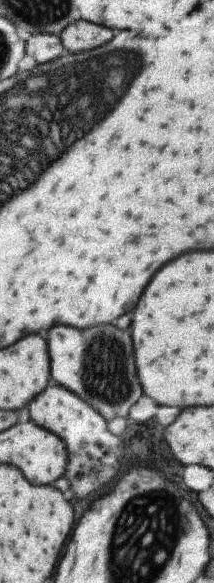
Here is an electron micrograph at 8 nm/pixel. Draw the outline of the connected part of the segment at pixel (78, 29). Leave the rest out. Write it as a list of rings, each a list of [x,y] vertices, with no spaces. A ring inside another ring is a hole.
[[[77,21],[77,23],[67,25],[59,36],[65,52],[75,54],[107,43],[113,37],[113,33],[101,25]]]

